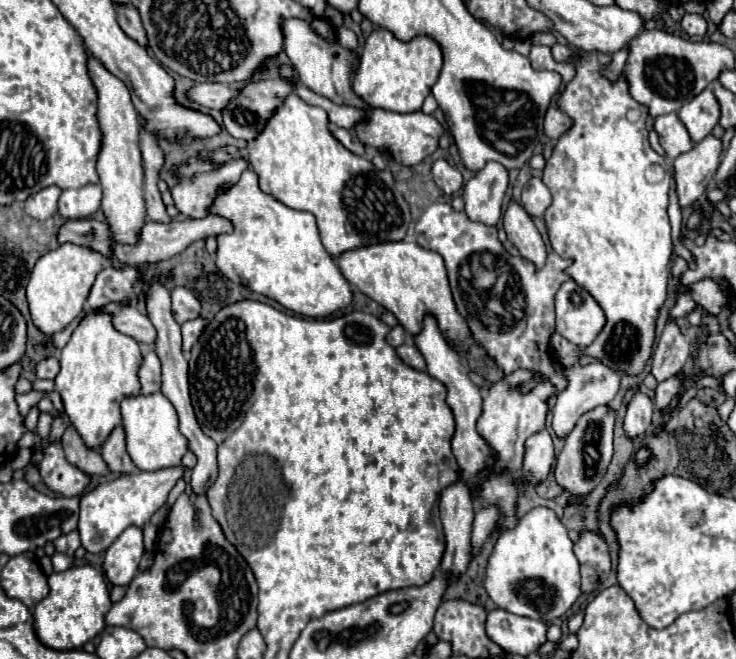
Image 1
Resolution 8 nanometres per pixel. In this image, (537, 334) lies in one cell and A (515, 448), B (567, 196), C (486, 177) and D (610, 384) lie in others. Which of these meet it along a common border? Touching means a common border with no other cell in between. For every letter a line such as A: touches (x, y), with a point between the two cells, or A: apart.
A: touches (535, 371)
B: touches (569, 265)
C: touches (477, 221)
D: touches (562, 375)

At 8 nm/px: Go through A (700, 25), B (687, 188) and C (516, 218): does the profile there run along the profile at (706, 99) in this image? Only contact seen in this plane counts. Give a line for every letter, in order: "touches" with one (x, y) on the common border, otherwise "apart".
A: apart
B: touches (702, 139)
C: apart

